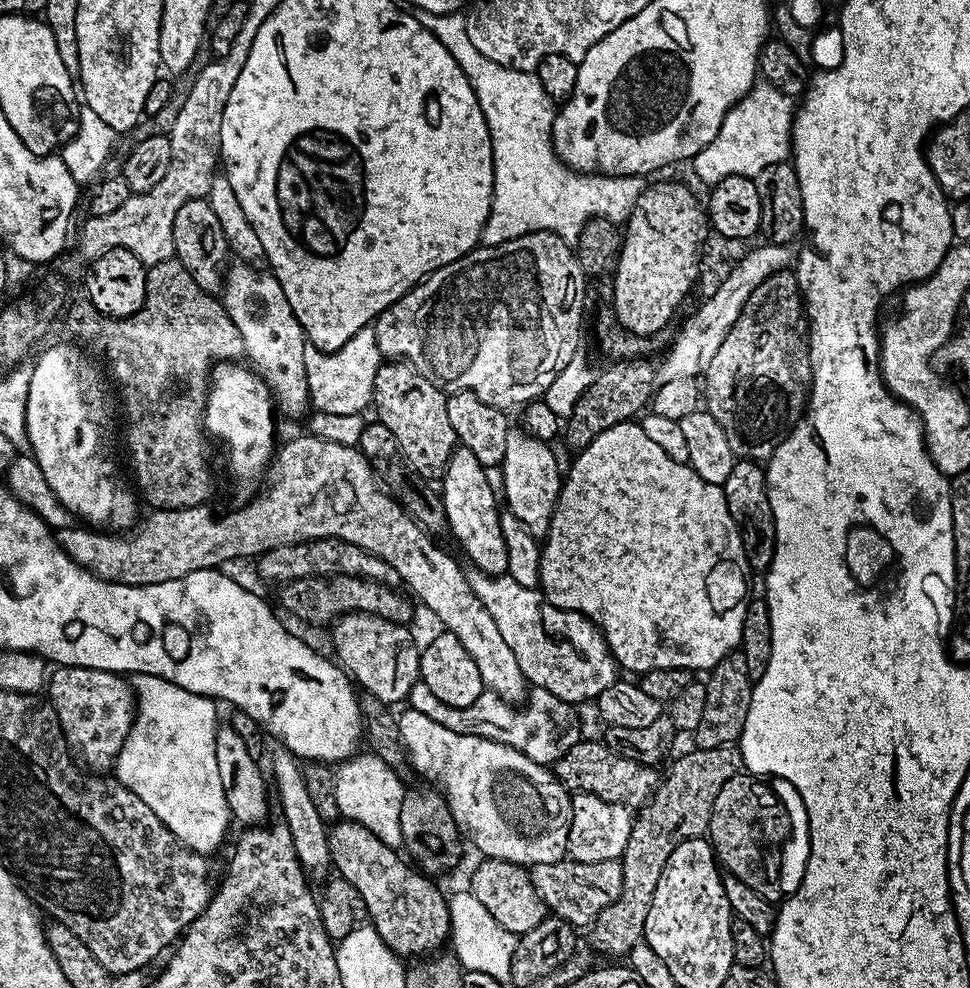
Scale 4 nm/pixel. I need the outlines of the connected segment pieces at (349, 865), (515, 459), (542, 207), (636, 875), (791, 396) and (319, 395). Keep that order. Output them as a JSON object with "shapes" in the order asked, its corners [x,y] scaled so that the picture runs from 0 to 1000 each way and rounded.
{"shapes":[[[[352,829],[343,833],[338,840],[338,855],[342,865],[341,878],[351,882],[347,883],[349,890],[361,893],[361,897],[365,897],[369,905],[373,905],[373,913],[377,913],[382,938],[390,941],[390,945],[403,964],[413,970],[437,970],[459,959],[466,941],[462,912],[459,904],[454,904],[441,892],[444,890],[438,884],[426,878],[409,859],[398,856],[398,852],[394,852],[381,840],[377,840],[377,836],[364,830]]],[[[525,432],[524,442],[522,443],[522,460],[518,471],[518,479],[520,478],[520,498],[518,494],[518,506],[522,509],[523,517],[530,520],[530,524],[534,524],[534,528],[538,528],[538,532],[542,532],[542,536],[548,543],[560,545],[565,540],[565,533],[569,527],[569,521],[573,519],[573,506],[577,502],[577,491],[579,489],[579,474],[577,478],[577,470],[573,467],[573,462],[568,457],[566,450],[562,446],[556,445],[553,441],[548,441],[539,432]]],[[[478,47],[472,53],[475,69],[482,74],[482,82],[493,99],[493,107],[501,119],[501,128],[507,145],[507,171],[509,188],[507,189],[507,207],[495,235],[495,247],[516,247],[547,235],[570,235],[587,245],[593,244],[606,223],[628,223],[636,229],[642,228],[652,216],[652,210],[664,195],[664,178],[625,178],[591,174],[585,166],[573,159],[569,151],[569,124],[573,122],[574,110],[571,102],[559,91],[559,83],[548,73],[538,73],[535,68],[520,63],[503,61],[492,57],[486,48]]],[[[759,755],[714,756],[712,760],[688,774],[689,782],[684,782],[675,804],[655,823],[641,867],[641,905],[616,925],[608,939],[610,955],[619,964],[643,968],[656,954],[659,956],[663,952],[666,925],[670,925],[670,913],[674,913],[674,901],[678,901],[678,889],[682,889],[691,864],[695,864],[703,852],[729,843],[740,800],[744,800],[753,787],[764,784],[767,777],[767,768]]],[[[820,274],[796,275],[773,298],[765,318],[757,326],[748,346],[740,350],[740,358],[730,360],[724,381],[724,401],[728,415],[744,431],[753,455],[765,466],[791,468],[796,457],[811,443],[816,432],[831,416],[837,396],[837,359],[833,353],[835,329],[831,309],[825,298]]],[[[385,329],[374,331],[362,340],[349,354],[334,356],[322,347],[312,348],[319,410],[338,421],[365,421],[384,409],[386,383],[396,367],[390,354],[389,338]]]]}

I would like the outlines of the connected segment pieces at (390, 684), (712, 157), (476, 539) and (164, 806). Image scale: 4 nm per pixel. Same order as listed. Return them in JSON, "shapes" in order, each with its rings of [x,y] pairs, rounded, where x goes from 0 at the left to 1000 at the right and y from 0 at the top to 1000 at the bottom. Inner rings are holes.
{"shapes":[[[[359,619],[341,633],[340,639],[345,667],[374,699],[386,702],[401,715],[408,715],[411,709],[420,710],[421,699],[433,688],[434,657],[431,652],[429,656],[424,642],[421,641],[422,637],[418,633],[396,628],[393,623],[382,623],[380,619]]],[[[787,83],[776,85],[767,98],[744,119],[736,144],[728,148],[715,159],[718,178],[729,188],[744,184],[754,178],[774,178],[778,180],[790,168],[807,166],[816,152],[818,98],[806,95],[798,87]]],[[[471,451],[462,465],[462,471],[456,483],[456,501],[458,503],[458,522],[462,525],[461,537],[470,541],[479,561],[487,569],[486,574],[503,583],[518,583],[523,580],[522,549],[518,545],[515,531],[516,515],[513,510],[513,498],[507,495],[503,487],[504,475],[489,464],[485,455]]],[[[141,683],[138,688],[138,703],[141,712],[140,728],[136,730],[134,743],[120,768],[119,788],[142,804],[142,808],[146,808],[146,812],[151,812],[151,816],[159,820],[162,828],[177,841],[178,846],[186,849],[187,854],[207,864],[219,864],[230,852],[230,846],[235,842],[234,834],[237,834],[229,787],[225,787],[225,767],[221,767],[225,736],[224,710],[186,696],[166,684]]]]}

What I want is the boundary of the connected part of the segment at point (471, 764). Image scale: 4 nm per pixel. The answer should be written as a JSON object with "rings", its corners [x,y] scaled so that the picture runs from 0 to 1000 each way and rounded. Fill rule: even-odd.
{"rings":[[[424,716],[416,722],[413,720],[410,728],[412,749],[416,753],[416,760],[421,763],[424,776],[430,777],[441,788],[438,790],[452,795],[453,801],[457,802],[461,809],[469,837],[473,841],[475,838],[491,853],[496,867],[541,877],[582,869],[586,860],[586,841],[590,831],[590,806],[574,789],[573,782],[568,776],[551,771],[542,767],[542,763],[512,749],[472,743],[447,731],[447,727],[431,723],[431,719]]]}

